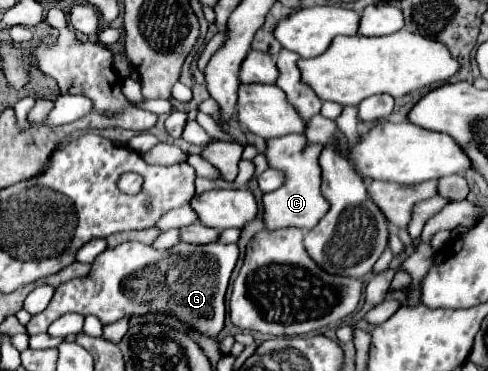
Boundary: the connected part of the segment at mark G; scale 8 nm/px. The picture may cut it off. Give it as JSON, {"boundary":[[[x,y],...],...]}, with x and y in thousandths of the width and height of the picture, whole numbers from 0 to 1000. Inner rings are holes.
{"boundary":[[[254,652],[238,668],[217,668],[193,701],[180,744],[152,749],[115,776],[98,830],[61,863],[53,889],[61,906],[86,900],[115,857],[139,841],[160,841],[168,852],[189,846],[209,873],[230,873],[254,852],[270,857],[299,846],[336,846],[369,863],[389,889],[402,889],[443,916],[459,889],[463,857],[459,803],[484,701],[488,701],[484,658],[443,658],[443,652],[418,663],[369,652],[340,679],[336,674],[324,679],[311,663],[279,652]],[[275,685],[279,685],[279,733],[270,733],[275,744],[266,749],[279,749],[279,765],[270,760],[262,765],[262,755],[254,755],[262,749],[254,717],[266,695],[275,695]]]}

